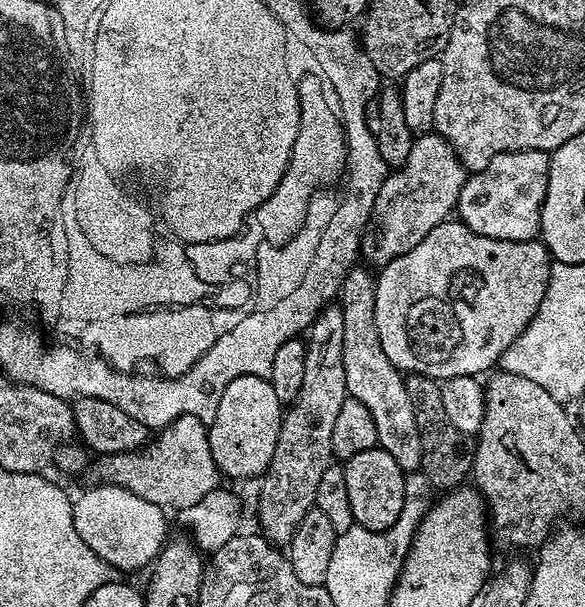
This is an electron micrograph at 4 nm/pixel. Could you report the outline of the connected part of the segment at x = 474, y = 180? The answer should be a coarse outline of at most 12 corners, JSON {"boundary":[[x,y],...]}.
{"boundary":[[543,149],[494,155],[455,216],[490,239],[535,241]]}

